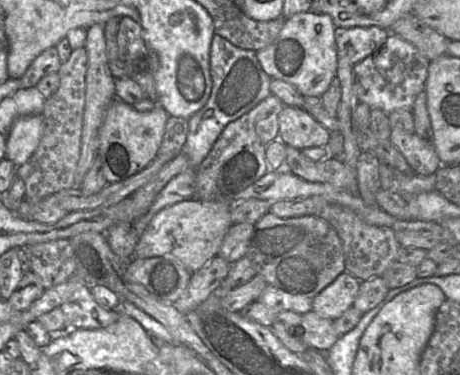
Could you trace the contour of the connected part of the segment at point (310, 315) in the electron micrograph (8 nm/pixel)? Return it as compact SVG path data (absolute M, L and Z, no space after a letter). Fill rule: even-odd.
M313 311L303 314L301 326L293 327L291 333L301 338L308 348L319 350L321 353L327 353L340 337L334 328L334 320L321 318Z

